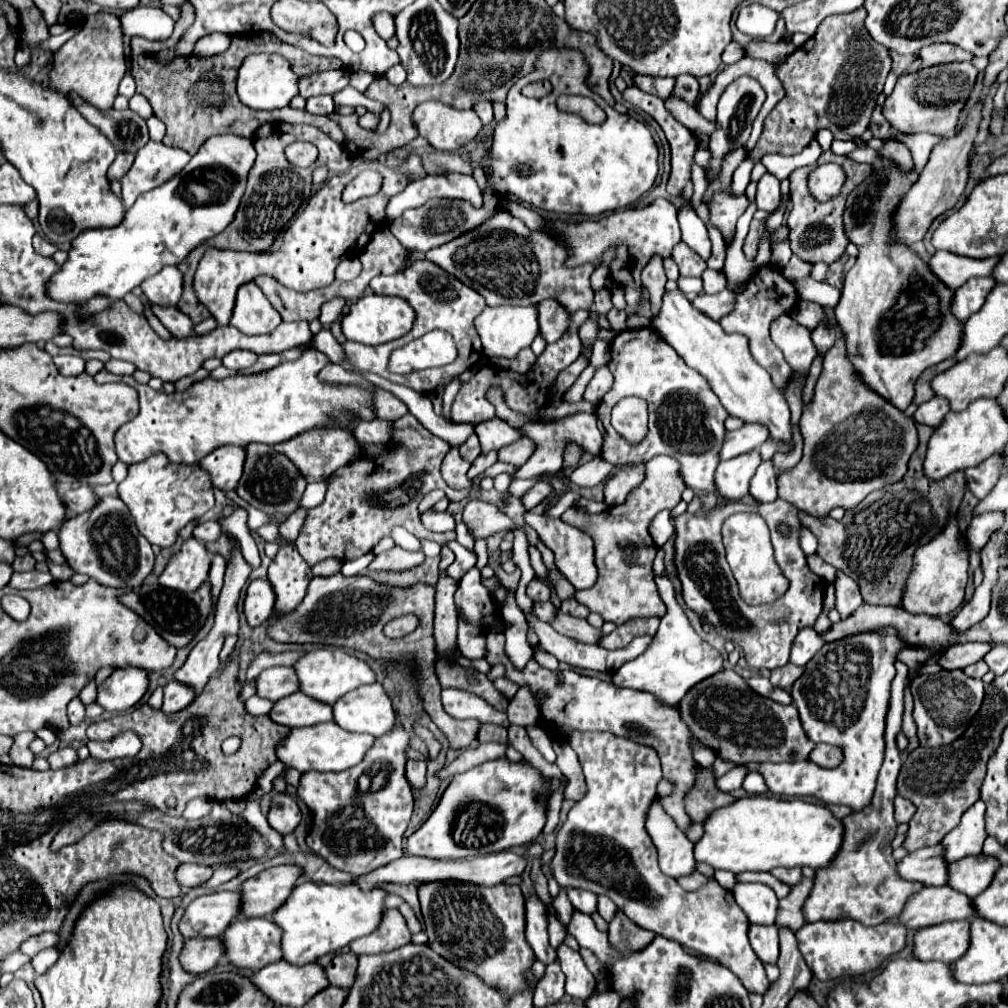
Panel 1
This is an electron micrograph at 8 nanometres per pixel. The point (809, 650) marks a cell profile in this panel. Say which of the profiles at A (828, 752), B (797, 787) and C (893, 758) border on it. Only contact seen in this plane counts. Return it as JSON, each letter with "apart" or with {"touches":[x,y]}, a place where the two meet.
{"A":"apart","B":{"touches":[816,653]},"C":"apart"}

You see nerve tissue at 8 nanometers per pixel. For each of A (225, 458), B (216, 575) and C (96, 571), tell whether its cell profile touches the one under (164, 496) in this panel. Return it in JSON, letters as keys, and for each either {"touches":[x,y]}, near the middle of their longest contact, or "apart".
{"A":{"touches":[208,475]},"B":"apart","C":{"touches":[134,521]}}

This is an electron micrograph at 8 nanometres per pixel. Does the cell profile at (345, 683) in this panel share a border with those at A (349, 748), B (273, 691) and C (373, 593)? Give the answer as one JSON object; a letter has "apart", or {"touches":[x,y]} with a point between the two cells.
{"A":"apart","B":{"touches":[296,677]},"C":{"touches":[343,648]}}

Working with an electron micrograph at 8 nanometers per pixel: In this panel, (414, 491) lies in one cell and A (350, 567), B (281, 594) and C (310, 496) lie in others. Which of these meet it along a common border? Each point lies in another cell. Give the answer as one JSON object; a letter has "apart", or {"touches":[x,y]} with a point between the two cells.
{"A":{"touches":[357,556]},"B":{"touches":[300,555]},"C":{"touches":[324,496]}}

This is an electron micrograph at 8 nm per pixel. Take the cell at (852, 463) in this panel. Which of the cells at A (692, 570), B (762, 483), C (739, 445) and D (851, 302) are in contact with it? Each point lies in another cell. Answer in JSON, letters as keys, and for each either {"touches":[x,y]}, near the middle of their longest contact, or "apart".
{"A":{"touches":[789,503]},"B":{"touches":[777,485]},"C":"apart","D":{"touches":[860,379]}}

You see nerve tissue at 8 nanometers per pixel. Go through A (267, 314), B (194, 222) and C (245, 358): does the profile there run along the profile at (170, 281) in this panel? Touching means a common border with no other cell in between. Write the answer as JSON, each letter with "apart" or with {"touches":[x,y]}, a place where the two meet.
{"A":"apart","B":{"touches":[157,272]},"C":"apart"}

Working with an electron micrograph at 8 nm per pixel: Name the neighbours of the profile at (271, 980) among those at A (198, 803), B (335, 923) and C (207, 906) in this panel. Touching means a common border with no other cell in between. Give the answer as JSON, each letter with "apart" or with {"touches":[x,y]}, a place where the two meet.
{"A":"apart","B":{"touches":[295,964]},"C":"apart"}

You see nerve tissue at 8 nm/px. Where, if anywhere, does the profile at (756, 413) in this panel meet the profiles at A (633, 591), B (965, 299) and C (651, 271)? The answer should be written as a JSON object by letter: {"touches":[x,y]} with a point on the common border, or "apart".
{"A":"apart","B":"apart","C":{"touches":[661,304]}}

